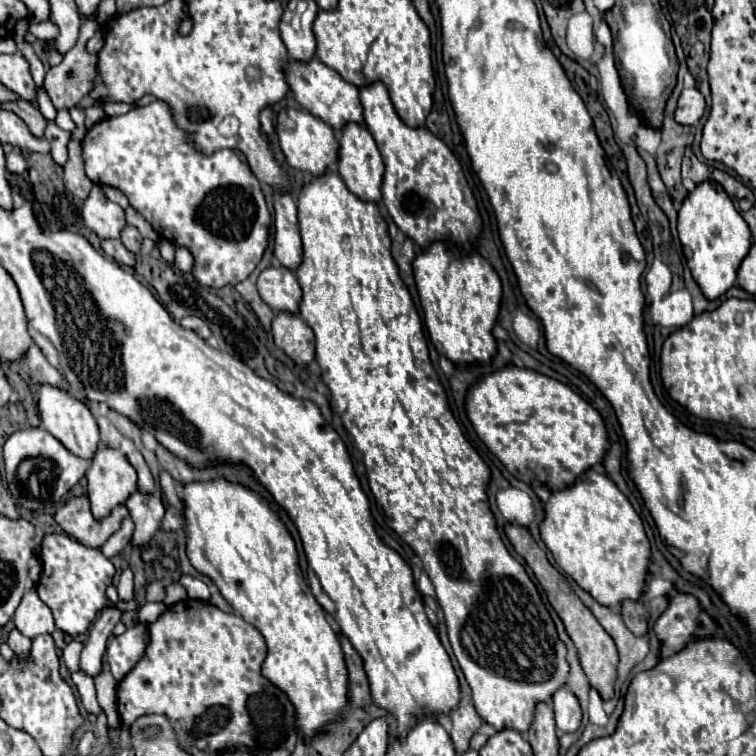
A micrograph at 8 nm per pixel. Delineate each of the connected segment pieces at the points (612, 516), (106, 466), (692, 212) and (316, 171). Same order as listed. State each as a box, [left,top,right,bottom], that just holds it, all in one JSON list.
[[540,470,650,610],[86,446,136,518],[678,180,752,300],[276,108,340,176]]

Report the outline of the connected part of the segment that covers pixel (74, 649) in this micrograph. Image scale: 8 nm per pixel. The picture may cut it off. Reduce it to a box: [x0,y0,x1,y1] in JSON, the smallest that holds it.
[64,640,84,672]

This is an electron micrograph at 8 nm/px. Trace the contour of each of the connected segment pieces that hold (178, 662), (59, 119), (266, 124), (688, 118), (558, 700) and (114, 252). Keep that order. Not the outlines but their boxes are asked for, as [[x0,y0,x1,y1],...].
[[118,598,268,752],[55,109,75,131],[260,106,274,134],[674,88,704,124],[552,688,582,732],[102,240,136,266]]

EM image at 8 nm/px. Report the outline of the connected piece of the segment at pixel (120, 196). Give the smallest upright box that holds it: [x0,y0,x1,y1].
[100,186,130,208]

